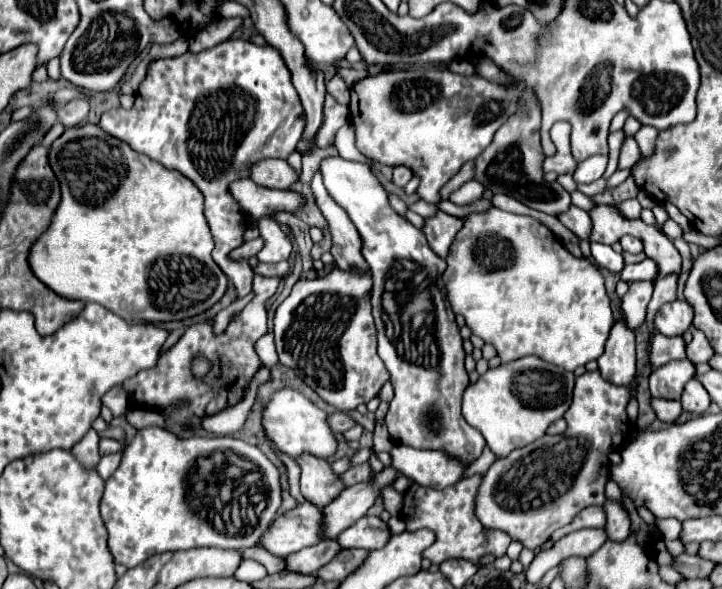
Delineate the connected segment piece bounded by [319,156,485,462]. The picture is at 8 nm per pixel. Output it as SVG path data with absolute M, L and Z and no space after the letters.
M329 156L321 160L319 170L330 196L347 210L349 218L357 226L363 240L363 256L373 270L371 304L373 304L373 316L377 326L377 342L379 342L377 352L379 358L385 362L387 370L391 372L391 384L395 390L395 396L389 404L389 412L385 416L393 442L411 448L421 448L421 450L427 448L445 450L453 456L459 456L465 462L473 462L475 458L479 458L485 446L485 438L477 428L467 424L467 420L461 416L461 396L469 386L469 374L465 372L465 364L463 364L465 352L455 322L455 314L449 308L449 302L445 300L445 286L441 280L441 272L445 270L445 260L433 254L433 250L425 240L425 234L419 228L415 228L411 222L407 222L391 208L385 188L373 176L367 164L343 160L341 156Z

